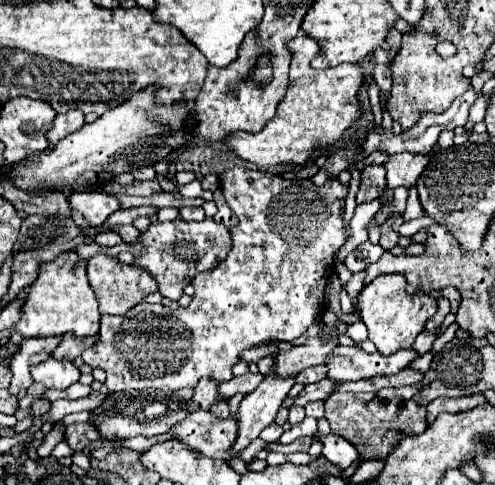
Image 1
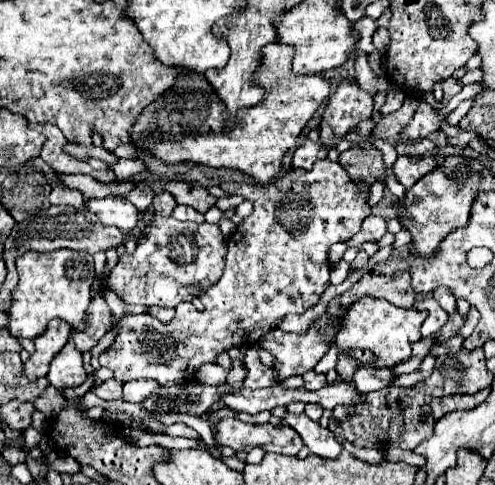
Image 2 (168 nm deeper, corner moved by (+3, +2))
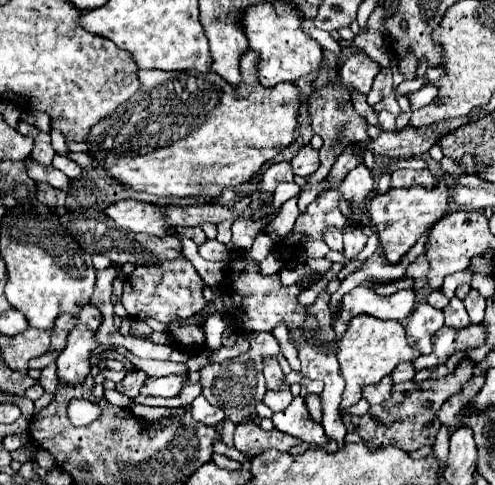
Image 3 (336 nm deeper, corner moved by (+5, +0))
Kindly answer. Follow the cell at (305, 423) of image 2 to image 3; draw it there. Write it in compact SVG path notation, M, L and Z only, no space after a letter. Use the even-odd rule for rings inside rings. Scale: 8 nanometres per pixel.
M294 397L294 401L282 411L282 413L274 413L272 423L278 431L298 437L304 443L308 443L310 447L320 447L328 441L324 427L316 421L312 421L308 407L304 403L304 397Z

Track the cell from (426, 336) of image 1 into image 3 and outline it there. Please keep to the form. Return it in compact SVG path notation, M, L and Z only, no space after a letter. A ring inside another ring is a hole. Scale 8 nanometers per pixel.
M452 297L450 303L442 309L442 313L444 313L444 317L446 317L446 327L462 329L462 327L468 327L468 325L470 325L468 311L466 311L464 303L462 303L458 297Z

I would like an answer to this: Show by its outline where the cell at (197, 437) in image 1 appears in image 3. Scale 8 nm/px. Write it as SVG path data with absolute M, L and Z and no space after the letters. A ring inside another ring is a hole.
M240 423L236 425L234 433L234 447L240 453L246 453L250 457L256 457L268 449L278 449L278 451L288 451L290 447L300 445L300 439L292 439L292 435L284 435L278 429L264 431L262 427L254 423Z

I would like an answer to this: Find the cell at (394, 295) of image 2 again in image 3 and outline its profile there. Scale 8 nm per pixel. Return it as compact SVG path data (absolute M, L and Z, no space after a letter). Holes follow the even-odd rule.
M422 253L418 255L418 259L410 263L410 277L414 279L414 289L420 289L426 285L426 275L428 275L428 259Z

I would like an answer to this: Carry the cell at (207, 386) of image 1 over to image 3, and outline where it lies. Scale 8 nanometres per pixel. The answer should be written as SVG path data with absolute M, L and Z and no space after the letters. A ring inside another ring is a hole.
M388 375L380 383L364 387L364 399L368 399L370 405L382 403L382 401L386 401L392 395L392 387L394 387L394 383L392 383L392 377Z

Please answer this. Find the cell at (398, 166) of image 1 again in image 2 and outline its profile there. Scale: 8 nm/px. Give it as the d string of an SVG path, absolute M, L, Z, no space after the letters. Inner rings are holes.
M398 157L392 165L392 171L396 175L396 179L406 187L410 189L410 185L414 185L414 181L418 181L424 173L430 173L434 167L438 165L438 159L436 157L420 157L418 161L412 161L410 157Z

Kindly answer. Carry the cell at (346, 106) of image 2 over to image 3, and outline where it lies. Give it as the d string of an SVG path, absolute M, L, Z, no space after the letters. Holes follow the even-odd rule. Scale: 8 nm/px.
M354 53L344 61L344 65L340 69L340 85L368 95L372 81L380 69L382 67L374 59L370 59L368 55Z

